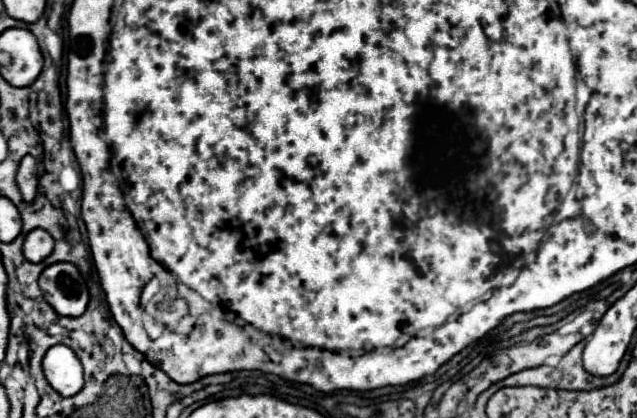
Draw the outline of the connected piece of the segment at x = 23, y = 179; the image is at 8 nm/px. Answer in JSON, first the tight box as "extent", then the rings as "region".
{"extent":[17,156,37,202],"region":[[[23,156],[19,168],[17,168],[17,186],[21,190],[23,200],[31,202],[37,194],[37,164],[33,156]]]}

